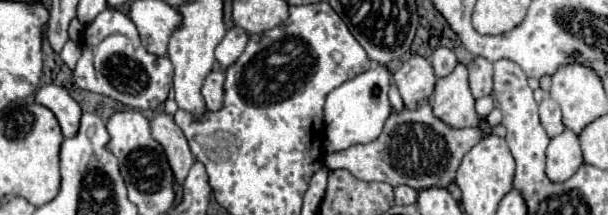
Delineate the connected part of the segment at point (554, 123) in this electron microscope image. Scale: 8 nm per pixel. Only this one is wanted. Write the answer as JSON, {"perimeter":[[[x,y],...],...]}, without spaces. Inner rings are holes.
{"perimeter":[[[549,96],[543,98],[543,102],[539,104],[539,116],[541,116],[541,124],[547,130],[547,134],[559,136],[565,132],[565,124],[563,124],[563,116],[561,116],[561,108],[555,100],[551,100]]]}

